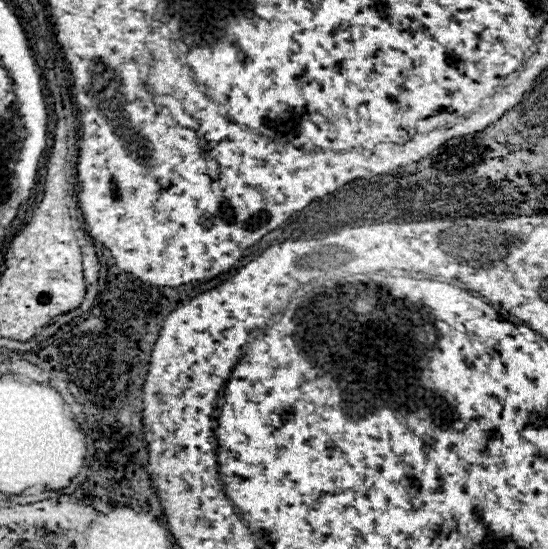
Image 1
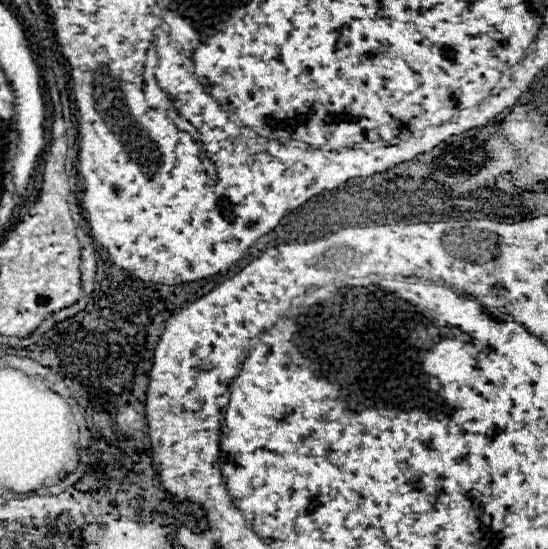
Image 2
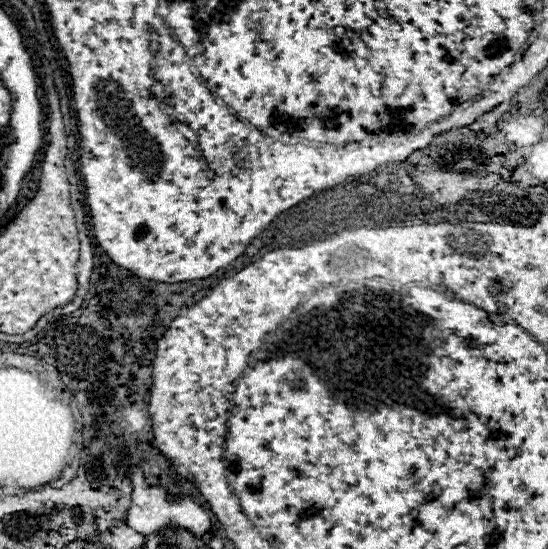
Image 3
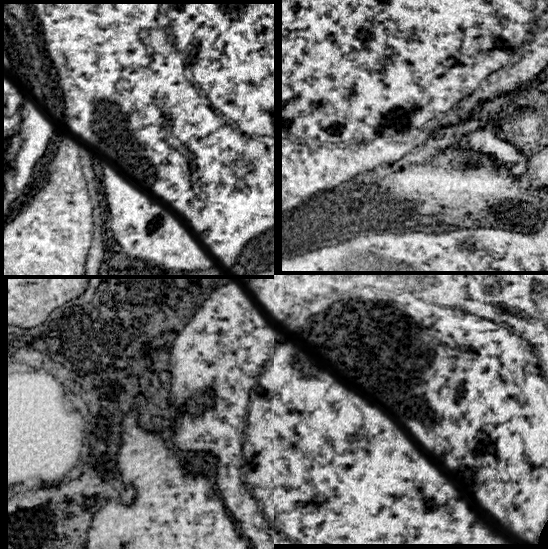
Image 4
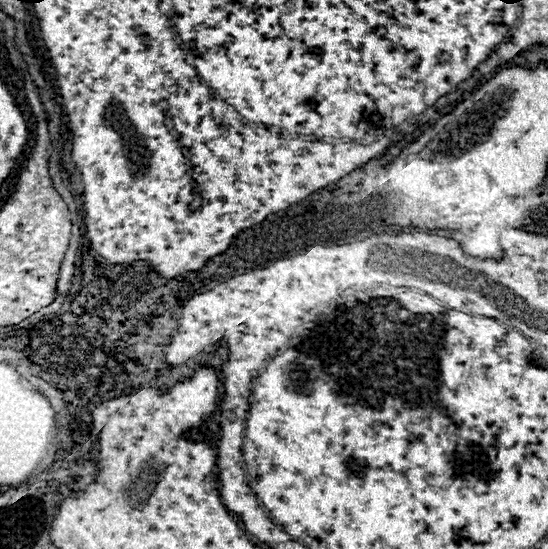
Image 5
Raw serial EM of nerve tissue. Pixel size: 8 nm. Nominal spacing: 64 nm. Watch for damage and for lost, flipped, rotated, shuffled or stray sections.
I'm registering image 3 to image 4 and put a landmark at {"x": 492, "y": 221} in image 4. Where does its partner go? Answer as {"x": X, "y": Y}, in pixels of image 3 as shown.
{"x": 491, "y": 218}

